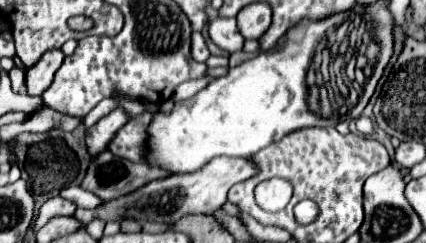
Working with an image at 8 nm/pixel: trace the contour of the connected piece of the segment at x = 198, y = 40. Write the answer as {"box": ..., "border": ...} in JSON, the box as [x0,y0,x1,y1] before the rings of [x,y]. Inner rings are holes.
{"box":[192,32,210,62],"border":[[[194,32],[194,34],[192,34],[192,58],[194,58],[196,62],[206,62],[208,56],[210,56],[210,50],[208,50],[208,46],[206,46],[204,36],[202,36],[200,32]]]}

